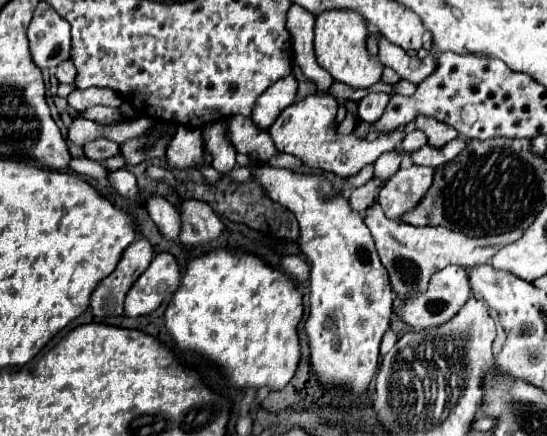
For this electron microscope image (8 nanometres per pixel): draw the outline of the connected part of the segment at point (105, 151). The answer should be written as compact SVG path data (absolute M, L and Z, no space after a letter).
M97 137L93 141L87 141L83 145L83 153L87 159L91 161L97 161L97 163L103 163L105 159L113 157L119 153L119 145L111 139L105 139L105 137Z

